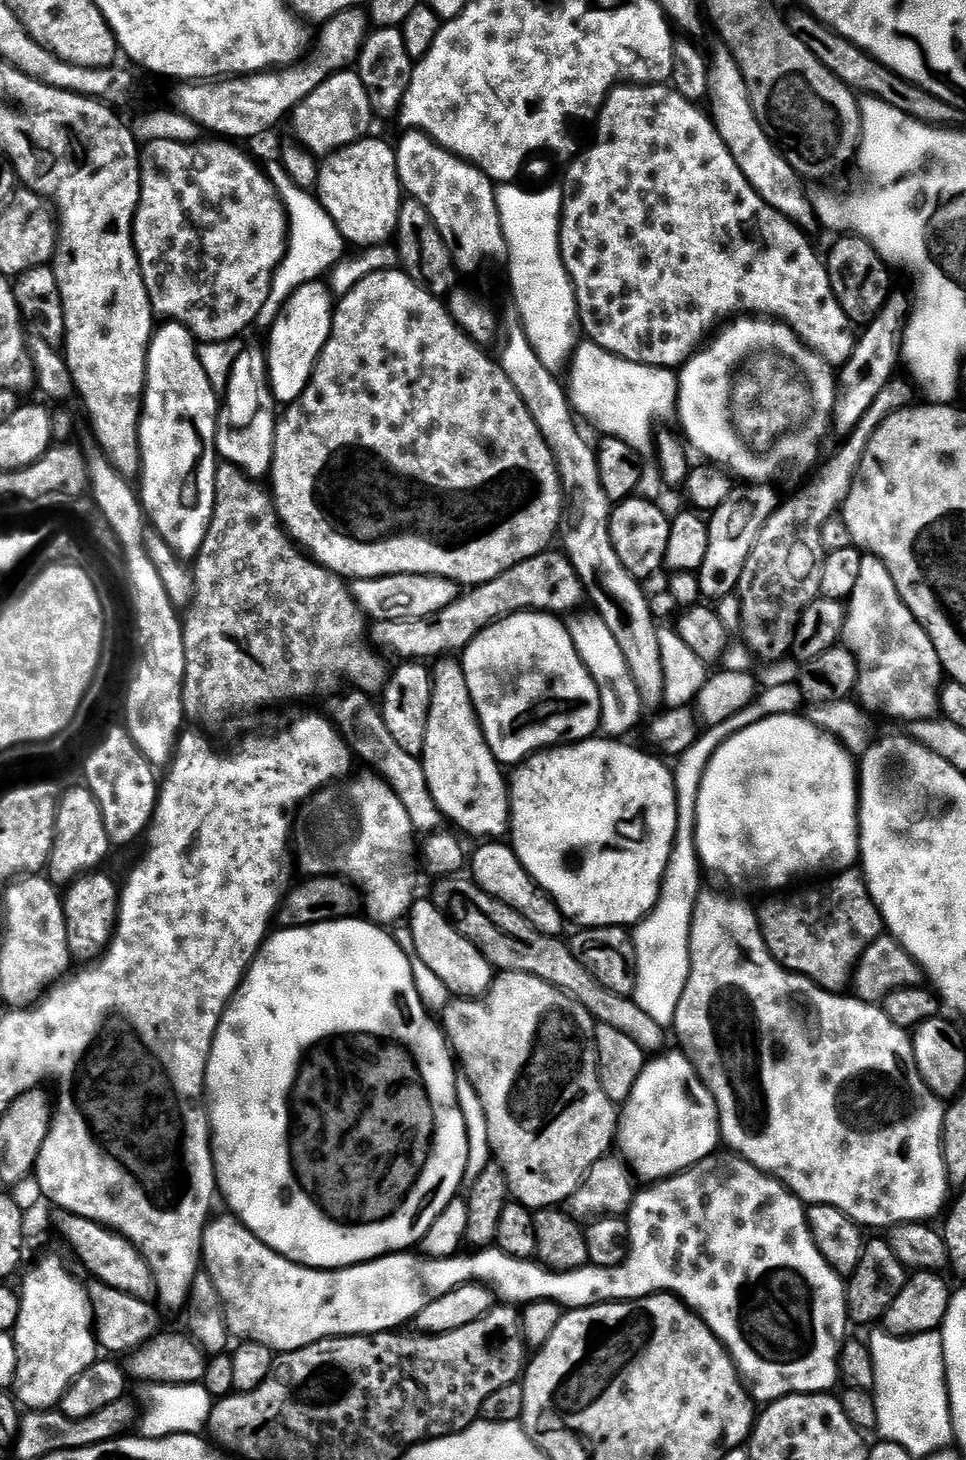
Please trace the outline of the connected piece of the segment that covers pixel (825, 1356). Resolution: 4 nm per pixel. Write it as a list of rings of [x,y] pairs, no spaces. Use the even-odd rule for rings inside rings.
[[[728,1150],[707,1156],[682,1172],[660,1179],[664,1180],[650,1185],[645,1192],[637,1191],[632,1199],[631,1207],[626,1212],[629,1226],[626,1255],[620,1263],[608,1267],[594,1266],[594,1268],[593,1266],[576,1266],[568,1270],[572,1272],[559,1276],[556,1272],[548,1273],[544,1268],[535,1268],[527,1259],[510,1256],[507,1251],[500,1250],[493,1254],[492,1260],[496,1265],[492,1264],[490,1268],[491,1278],[493,1276],[494,1279],[500,1280],[500,1285],[495,1285],[495,1295],[505,1296],[508,1299],[505,1301],[508,1302],[516,1302],[516,1299],[532,1302],[552,1300],[559,1297],[559,1292],[564,1292],[565,1301],[563,1300],[563,1303],[565,1305],[568,1303],[567,1307],[574,1309],[589,1308],[592,1304],[606,1304],[613,1300],[637,1300],[643,1296],[650,1296],[653,1292],[670,1292],[674,1296],[679,1296],[697,1316],[704,1319],[708,1323],[709,1330],[721,1340],[736,1364],[736,1371],[746,1381],[753,1401],[771,1402],[780,1400],[783,1396],[793,1396],[796,1392],[831,1393],[832,1387],[839,1382],[840,1378],[842,1379],[842,1349],[850,1336],[848,1333],[848,1324],[850,1325],[848,1290],[845,1277],[837,1272],[832,1263],[820,1253],[816,1239],[812,1237],[812,1227],[808,1225],[805,1201],[795,1191],[792,1193],[780,1181],[783,1179],[777,1178],[760,1165],[752,1163],[745,1156],[733,1154]]]

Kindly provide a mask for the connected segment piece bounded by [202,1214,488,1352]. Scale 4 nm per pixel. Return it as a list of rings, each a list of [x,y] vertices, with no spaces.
[[[217,1215],[215,1219],[209,1223],[208,1227],[204,1229],[204,1251],[202,1256],[206,1261],[207,1271],[211,1273],[213,1282],[220,1292],[221,1301],[226,1302],[227,1307],[229,1304],[229,1306],[240,1315],[240,1320],[246,1327],[253,1328],[253,1330],[256,1331],[253,1333],[266,1338],[267,1343],[270,1344],[273,1349],[283,1350],[284,1352],[293,1352],[299,1348],[305,1348],[314,1342],[326,1339],[328,1336],[363,1336],[373,1332],[391,1332],[399,1329],[401,1326],[407,1325],[404,1324],[407,1320],[412,1320],[415,1316],[417,1318],[423,1314],[426,1310],[426,1306],[430,1306],[430,1302],[442,1298],[446,1293],[452,1292],[460,1287],[461,1284],[466,1284],[475,1281],[477,1278],[482,1278],[480,1277],[482,1275],[486,1276],[488,1272],[486,1260],[484,1266],[484,1260],[480,1256],[464,1256],[465,1254],[457,1254],[447,1258],[427,1258],[428,1260],[423,1260],[420,1256],[412,1256],[416,1254],[408,1250],[393,1252],[387,1256],[377,1256],[374,1260],[365,1260],[362,1264],[352,1264],[348,1268],[310,1268],[307,1263],[301,1262],[291,1255],[278,1252],[275,1248],[270,1247],[265,1240],[255,1236],[235,1215],[227,1215],[228,1216],[220,1217]]]

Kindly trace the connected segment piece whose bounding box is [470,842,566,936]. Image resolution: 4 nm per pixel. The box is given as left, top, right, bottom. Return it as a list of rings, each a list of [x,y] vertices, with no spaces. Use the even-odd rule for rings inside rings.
[[[484,842],[476,853],[470,856],[471,879],[484,892],[490,893],[504,904],[521,912],[526,919],[539,931],[547,936],[560,936],[563,933],[566,917],[560,911],[555,900],[537,884],[536,879],[526,871],[522,862],[516,857],[516,851],[508,842]]]

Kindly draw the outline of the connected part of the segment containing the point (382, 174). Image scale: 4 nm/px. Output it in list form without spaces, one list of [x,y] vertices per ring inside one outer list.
[[[365,138],[323,157],[315,191],[349,245],[372,248],[396,235],[402,189],[396,165],[396,150],[384,140]]]

